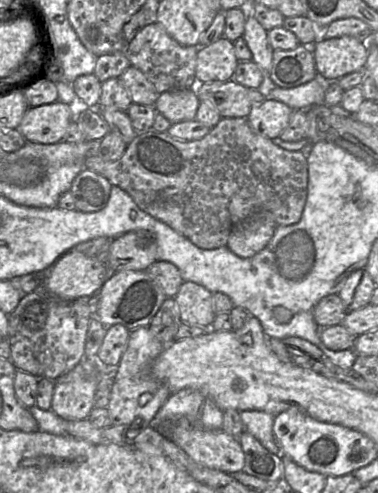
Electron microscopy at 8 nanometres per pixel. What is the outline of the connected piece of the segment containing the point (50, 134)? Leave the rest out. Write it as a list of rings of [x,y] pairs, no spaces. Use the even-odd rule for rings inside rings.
[[[56,101],[37,107],[29,107],[17,130],[30,142],[54,144],[61,142],[72,120],[76,105]]]

